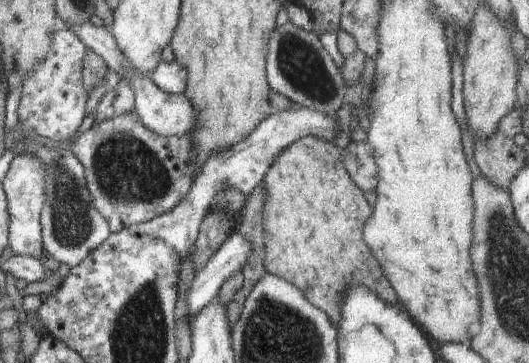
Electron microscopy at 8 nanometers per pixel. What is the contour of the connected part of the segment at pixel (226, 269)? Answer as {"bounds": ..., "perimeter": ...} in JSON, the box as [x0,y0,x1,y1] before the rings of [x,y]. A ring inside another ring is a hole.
{"bounds":[187,231,250,320],"perimeter":[[[237,231],[232,232],[220,249],[208,260],[202,271],[195,272],[187,295],[190,320],[214,297],[229,278],[239,275],[248,261],[250,243]]]}

